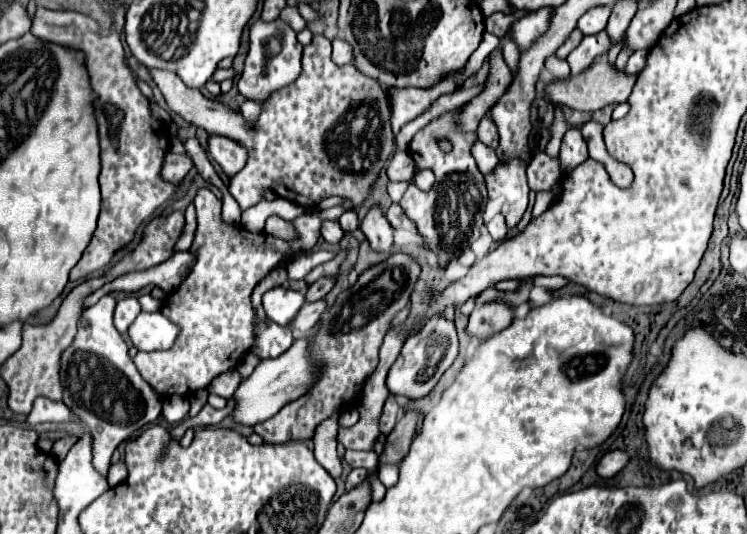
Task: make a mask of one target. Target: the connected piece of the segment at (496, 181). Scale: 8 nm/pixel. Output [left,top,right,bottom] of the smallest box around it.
[486,161,528,229]

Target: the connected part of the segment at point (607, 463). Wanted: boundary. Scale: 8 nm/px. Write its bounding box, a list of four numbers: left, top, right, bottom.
[596,451,628,479]

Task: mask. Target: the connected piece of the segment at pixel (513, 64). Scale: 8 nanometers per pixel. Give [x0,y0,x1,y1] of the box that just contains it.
[501,30,520,76]

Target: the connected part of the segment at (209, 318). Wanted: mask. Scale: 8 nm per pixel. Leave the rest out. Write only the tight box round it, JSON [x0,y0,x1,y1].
[134,187,344,395]

